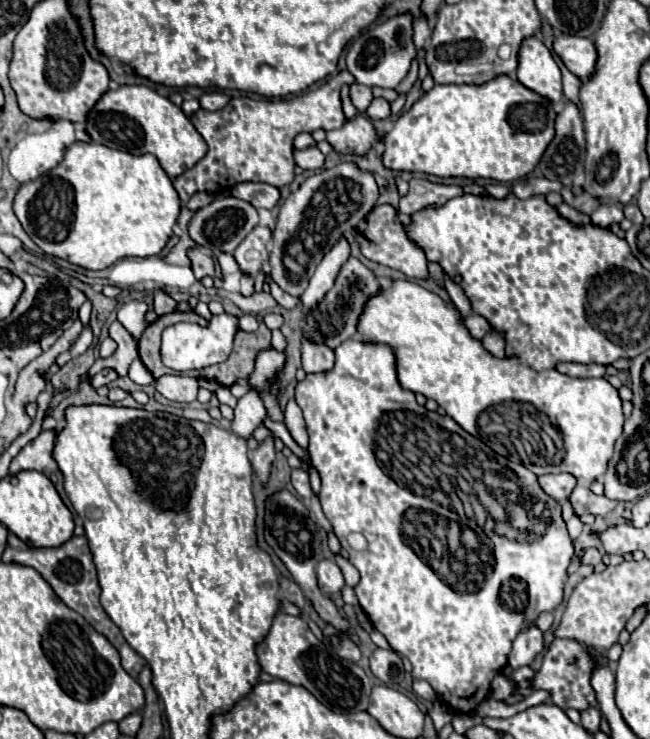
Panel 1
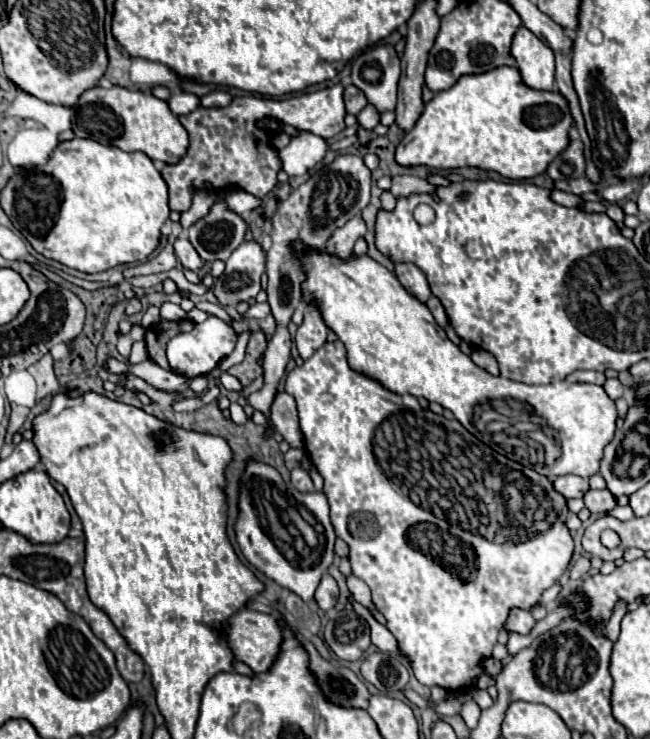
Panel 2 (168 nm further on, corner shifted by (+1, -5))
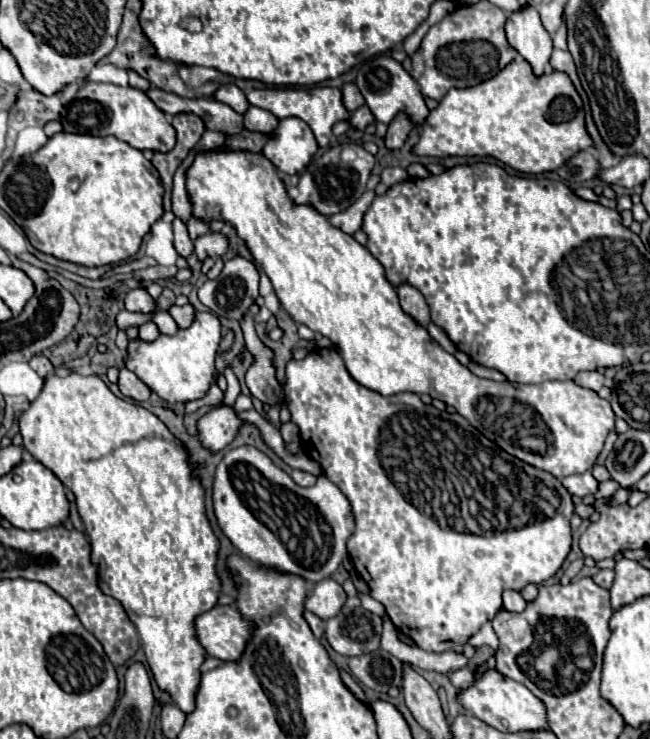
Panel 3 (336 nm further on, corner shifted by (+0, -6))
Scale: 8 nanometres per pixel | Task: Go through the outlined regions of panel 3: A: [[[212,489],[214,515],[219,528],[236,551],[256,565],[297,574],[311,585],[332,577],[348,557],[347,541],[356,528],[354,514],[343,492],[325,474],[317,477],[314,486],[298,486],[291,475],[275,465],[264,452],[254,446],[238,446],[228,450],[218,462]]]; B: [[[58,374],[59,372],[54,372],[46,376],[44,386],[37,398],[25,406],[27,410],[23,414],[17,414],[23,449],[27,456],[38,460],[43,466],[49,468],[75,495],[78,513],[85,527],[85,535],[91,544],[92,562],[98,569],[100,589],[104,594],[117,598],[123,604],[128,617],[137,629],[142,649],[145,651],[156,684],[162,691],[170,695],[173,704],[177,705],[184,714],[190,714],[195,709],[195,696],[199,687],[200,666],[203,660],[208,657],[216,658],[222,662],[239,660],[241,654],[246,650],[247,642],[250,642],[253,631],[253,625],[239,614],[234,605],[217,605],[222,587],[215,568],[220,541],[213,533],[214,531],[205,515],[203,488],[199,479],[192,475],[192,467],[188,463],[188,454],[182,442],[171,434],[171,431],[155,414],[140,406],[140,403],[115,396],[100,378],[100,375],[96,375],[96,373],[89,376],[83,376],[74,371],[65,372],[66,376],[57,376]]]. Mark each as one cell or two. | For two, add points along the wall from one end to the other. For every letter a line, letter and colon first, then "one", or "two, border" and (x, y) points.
A: one
B: two, border (216, 605), (199, 613), (193, 621), (196, 640), (208, 656)

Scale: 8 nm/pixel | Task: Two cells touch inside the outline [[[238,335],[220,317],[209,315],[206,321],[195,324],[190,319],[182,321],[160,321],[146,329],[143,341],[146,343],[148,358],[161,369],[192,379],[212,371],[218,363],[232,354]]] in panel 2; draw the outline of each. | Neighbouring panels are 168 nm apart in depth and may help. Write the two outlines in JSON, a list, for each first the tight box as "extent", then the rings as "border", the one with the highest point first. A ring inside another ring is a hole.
[{"extent":[167,315,238,379],"border":[[[209,315],[206,321],[195,324],[191,331],[178,333],[178,335],[169,339],[169,343],[167,343],[167,361],[170,368],[175,369],[177,374],[184,375],[189,379],[197,377],[197,375],[207,374],[218,363],[232,354],[238,337],[232,325],[228,325],[220,317]]]},{"extent":[143,319,195,374],"border":[[[182,319],[182,321],[160,321],[156,325],[152,325],[150,329],[146,329],[143,341],[146,343],[148,358],[159,365],[161,369],[177,374],[175,369],[171,369],[167,361],[167,343],[178,333],[189,332],[194,329],[195,323],[190,319]]]}]

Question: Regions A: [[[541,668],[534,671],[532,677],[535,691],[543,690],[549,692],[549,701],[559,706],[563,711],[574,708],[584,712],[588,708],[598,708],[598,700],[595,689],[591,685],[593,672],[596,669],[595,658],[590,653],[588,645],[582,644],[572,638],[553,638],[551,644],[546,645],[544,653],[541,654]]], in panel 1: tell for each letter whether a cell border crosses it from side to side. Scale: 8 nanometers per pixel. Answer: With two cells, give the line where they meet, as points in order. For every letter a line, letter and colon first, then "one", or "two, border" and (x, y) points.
A: one

